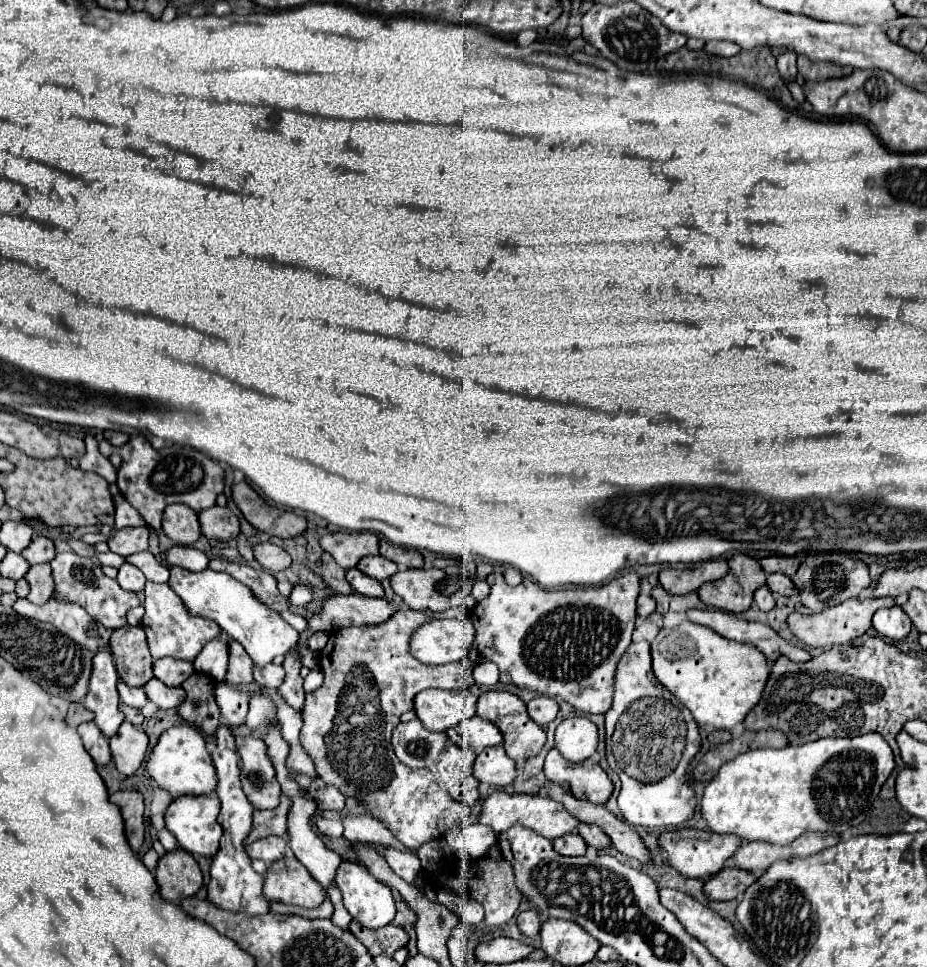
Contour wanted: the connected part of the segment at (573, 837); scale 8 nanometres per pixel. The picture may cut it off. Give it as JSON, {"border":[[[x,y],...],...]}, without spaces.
{"border":[[[569,833],[565,837],[557,837],[553,841],[553,845],[555,845],[555,851],[561,853],[561,855],[585,855],[585,849],[587,849],[585,841],[577,833]]]}

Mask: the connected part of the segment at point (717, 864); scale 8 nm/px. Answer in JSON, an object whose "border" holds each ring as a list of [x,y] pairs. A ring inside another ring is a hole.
{"border":[[[677,829],[677,831],[661,833],[657,843],[669,867],[675,867],[683,877],[707,879],[715,875],[725,865],[725,861],[737,851],[737,847],[741,845],[741,839],[737,835],[719,835],[719,833],[697,831],[697,829]]]}

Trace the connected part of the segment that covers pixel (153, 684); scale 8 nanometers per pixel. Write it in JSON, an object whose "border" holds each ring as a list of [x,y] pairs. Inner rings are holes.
{"border":[[[155,677],[151,681],[147,681],[147,685],[143,689],[147,693],[147,699],[153,701],[159,709],[173,709],[173,707],[181,705],[185,699],[183,687],[167,687],[165,683],[161,683]]]}

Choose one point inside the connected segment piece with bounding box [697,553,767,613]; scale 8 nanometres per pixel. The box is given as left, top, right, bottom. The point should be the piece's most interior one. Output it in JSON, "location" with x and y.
{"location":[734,593]}

